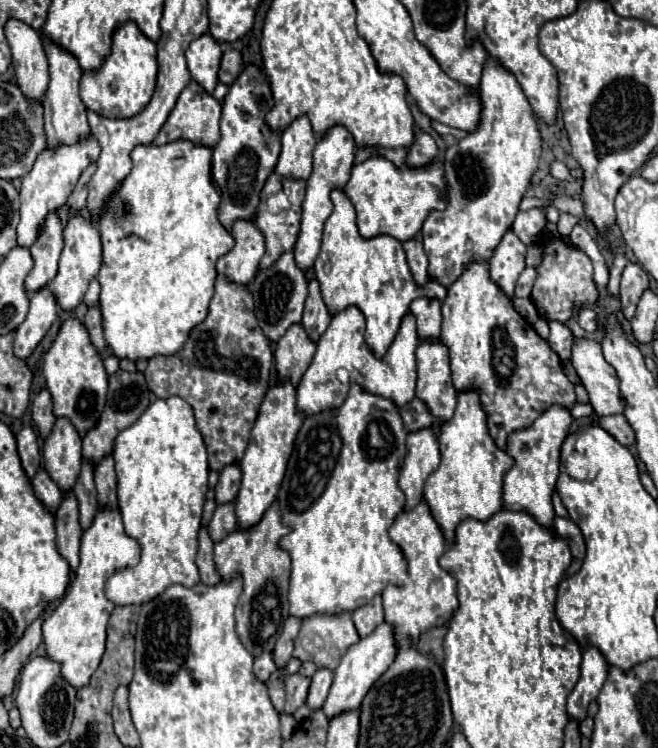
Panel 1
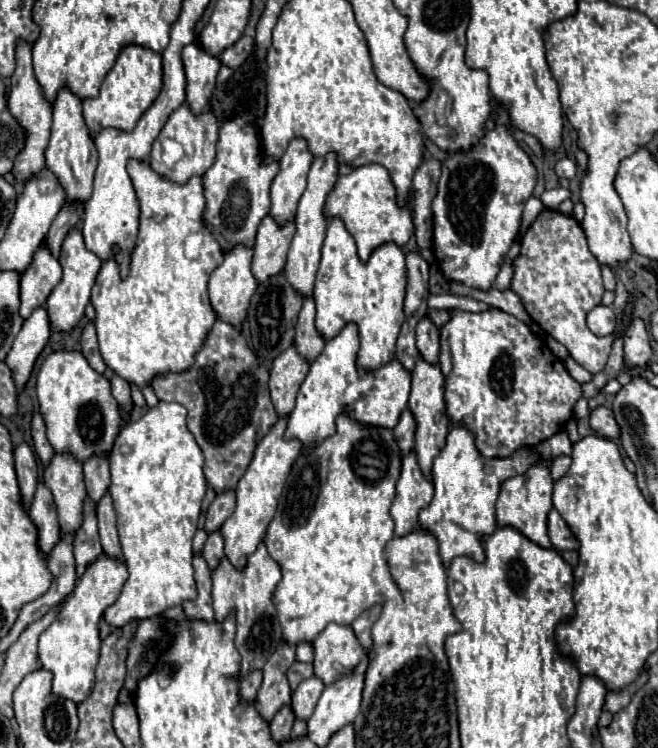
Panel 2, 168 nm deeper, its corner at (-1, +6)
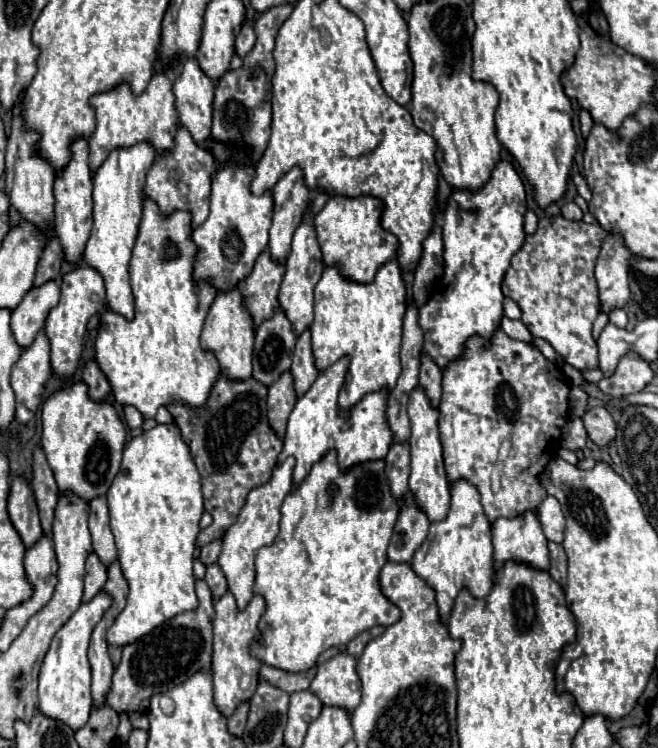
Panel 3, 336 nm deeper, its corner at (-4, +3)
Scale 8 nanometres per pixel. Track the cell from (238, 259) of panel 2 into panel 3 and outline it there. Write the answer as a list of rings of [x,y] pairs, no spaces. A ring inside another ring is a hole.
[[[234,287],[228,295],[218,295],[208,311],[204,331],[202,331],[202,349],[212,351],[218,359],[220,373],[232,381],[244,381],[252,375],[252,343],[254,343],[254,325],[242,303],[240,289]]]

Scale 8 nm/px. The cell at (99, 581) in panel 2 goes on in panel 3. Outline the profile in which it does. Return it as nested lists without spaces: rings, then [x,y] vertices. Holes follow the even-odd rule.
[[[104,591],[98,593],[90,603],[82,603],[78,607],[78,611],[68,619],[68,623],[54,635],[48,655],[44,657],[44,663],[42,663],[40,687],[38,687],[38,695],[40,695],[38,709],[42,715],[62,721],[64,725],[68,725],[74,731],[82,729],[90,717],[90,705],[92,705],[90,663],[88,663],[86,653],[88,653],[88,643],[90,643],[94,625],[102,619],[102,615],[110,607],[110,603],[112,603],[112,599],[108,599],[108,595],[104,595]]]

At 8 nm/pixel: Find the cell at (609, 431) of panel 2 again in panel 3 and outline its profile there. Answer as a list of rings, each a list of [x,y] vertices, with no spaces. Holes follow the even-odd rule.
[[[604,407],[588,409],[582,421],[584,421],[584,429],[588,437],[600,447],[606,447],[616,435],[616,423],[612,421],[610,413]]]

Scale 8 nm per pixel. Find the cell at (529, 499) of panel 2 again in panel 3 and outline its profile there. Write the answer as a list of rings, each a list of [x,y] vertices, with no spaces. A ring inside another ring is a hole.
[[[530,511],[516,519],[498,519],[492,525],[492,547],[496,571],[500,571],[508,561],[548,571],[548,539],[542,533],[538,517]]]

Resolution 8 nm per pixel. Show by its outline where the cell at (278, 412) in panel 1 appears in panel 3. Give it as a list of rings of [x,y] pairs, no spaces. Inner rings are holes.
[[[288,457],[280,467],[274,467],[272,477],[266,485],[260,485],[252,489],[252,493],[246,499],[246,505],[242,507],[238,521],[226,531],[222,539],[222,553],[218,559],[218,565],[228,581],[228,591],[234,595],[236,605],[244,609],[252,601],[252,579],[256,579],[256,569],[252,567],[256,551],[264,545],[270,545],[278,535],[278,523],[280,523],[280,505],[284,497],[292,489],[292,469],[296,459]]]

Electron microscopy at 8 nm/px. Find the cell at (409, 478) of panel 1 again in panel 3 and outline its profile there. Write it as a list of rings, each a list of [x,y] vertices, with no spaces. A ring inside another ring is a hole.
[[[406,495],[406,505],[398,515],[392,541],[388,545],[388,561],[392,563],[410,563],[416,549],[424,543],[428,535],[430,521],[414,503],[414,497]]]

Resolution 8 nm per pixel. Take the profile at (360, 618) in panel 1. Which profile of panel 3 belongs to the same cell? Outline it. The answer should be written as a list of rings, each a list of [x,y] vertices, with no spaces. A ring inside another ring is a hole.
[[[364,631],[364,633],[360,633],[356,639],[352,639],[352,641],[346,645],[346,651],[348,651],[352,657],[358,659],[370,639],[372,639],[372,633],[370,633],[370,631]]]

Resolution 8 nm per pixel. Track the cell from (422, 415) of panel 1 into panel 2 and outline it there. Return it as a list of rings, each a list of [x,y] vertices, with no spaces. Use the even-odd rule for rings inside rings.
[[[405,410],[397,422],[397,426],[393,428],[395,436],[397,436],[397,442],[399,442],[399,448],[401,448],[401,454],[407,454],[411,448],[413,448],[413,438],[415,438],[415,418],[411,414],[411,410]]]

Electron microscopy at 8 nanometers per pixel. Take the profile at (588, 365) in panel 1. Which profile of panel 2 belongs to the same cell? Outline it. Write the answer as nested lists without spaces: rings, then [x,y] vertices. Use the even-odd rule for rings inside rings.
[[[545,208],[537,216],[521,238],[517,272],[511,280],[511,288],[519,294],[529,316],[547,334],[561,342],[579,366],[591,374],[599,374],[605,368],[613,338],[597,336],[585,324],[587,312],[601,302],[605,292],[601,282],[601,266],[591,254],[583,228],[573,216],[565,216],[551,208]]]

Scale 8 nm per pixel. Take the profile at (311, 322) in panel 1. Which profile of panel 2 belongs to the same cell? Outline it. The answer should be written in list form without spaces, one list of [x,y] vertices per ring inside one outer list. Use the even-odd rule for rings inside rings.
[[[305,296],[305,300],[303,300],[303,308],[299,312],[299,320],[297,320],[297,328],[295,328],[295,346],[309,362],[313,362],[323,352],[325,338],[315,328],[313,296]]]

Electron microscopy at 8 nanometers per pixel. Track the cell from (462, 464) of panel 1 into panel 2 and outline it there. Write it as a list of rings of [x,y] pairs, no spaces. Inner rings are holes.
[[[453,424],[449,428],[447,442],[433,462],[433,500],[419,512],[419,524],[431,530],[439,540],[439,554],[445,566],[449,566],[455,556],[471,556],[477,562],[485,558],[479,538],[497,528],[495,502],[501,482],[509,476],[525,474],[537,458],[539,454],[535,448],[521,448],[511,456],[485,458],[475,446],[475,434],[465,424]]]

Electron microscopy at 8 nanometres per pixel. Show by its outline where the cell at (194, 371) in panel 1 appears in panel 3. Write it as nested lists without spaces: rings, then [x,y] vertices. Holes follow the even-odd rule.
[[[218,377],[216,387],[202,409],[188,409],[178,403],[168,407],[202,477],[204,509],[214,519],[210,527],[198,533],[198,549],[222,539],[226,529],[236,523],[236,515],[240,513],[240,507],[244,507],[248,493],[254,487],[264,485],[272,475],[276,457],[282,451],[282,441],[276,437],[266,419],[266,393],[268,389],[252,377],[244,383],[228,383],[228,379]],[[262,433],[264,443],[260,441]]]

